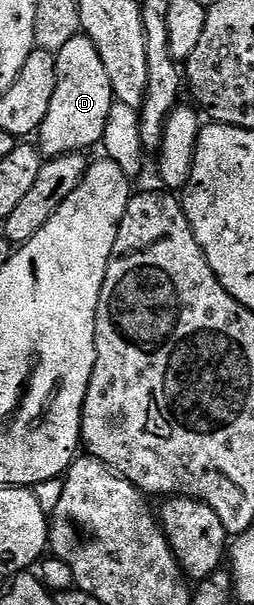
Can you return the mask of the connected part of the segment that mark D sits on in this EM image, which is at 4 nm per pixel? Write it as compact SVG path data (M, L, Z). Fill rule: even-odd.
M84 35L69 40L55 55L55 95L51 95L51 107L47 107L47 119L39 130L39 148L42 158L58 157L68 153L89 151L92 145L101 145L103 131L107 127L107 115L111 115L114 95L111 79L103 68L103 59L95 49L95 43Z

